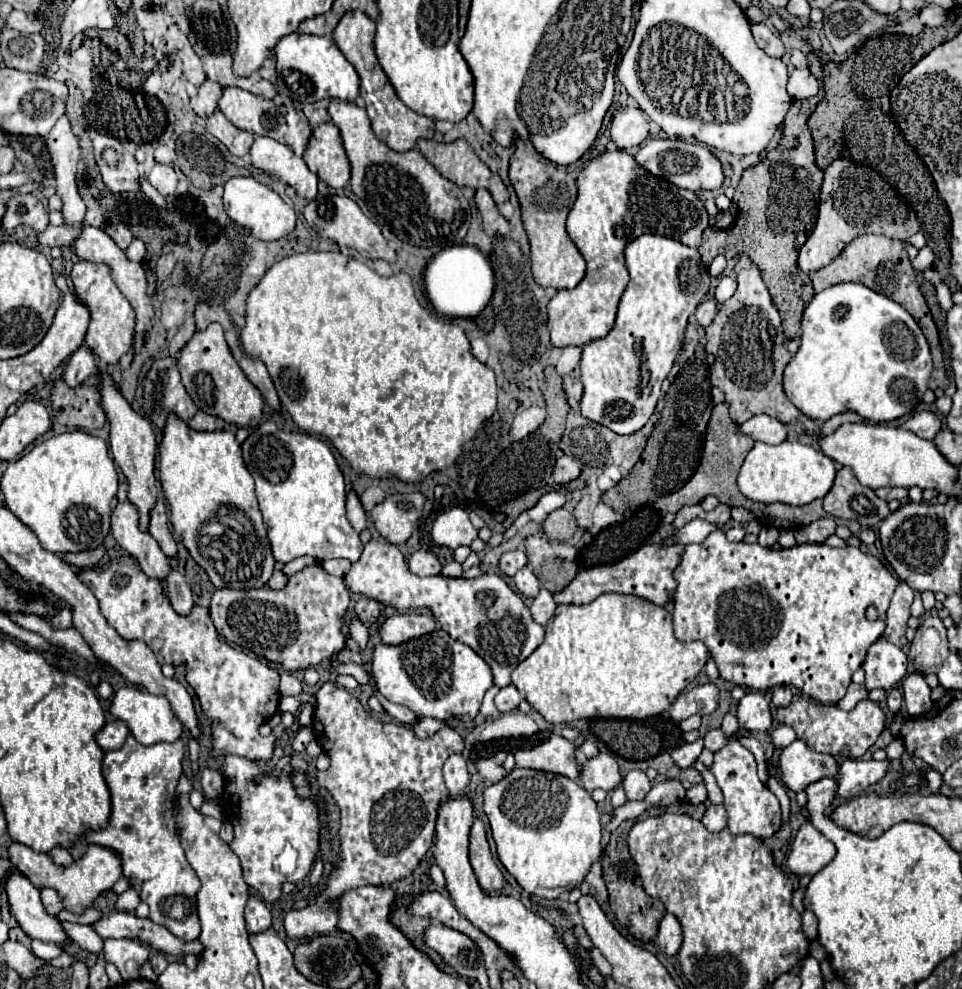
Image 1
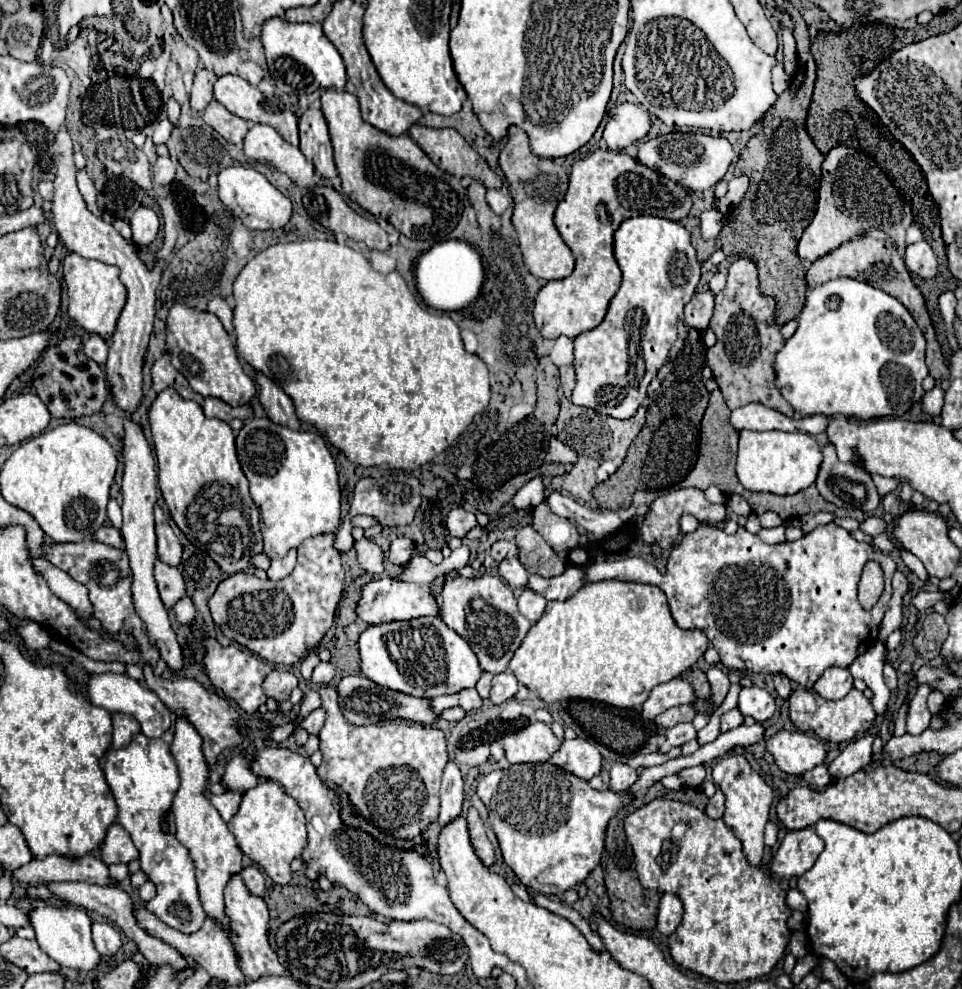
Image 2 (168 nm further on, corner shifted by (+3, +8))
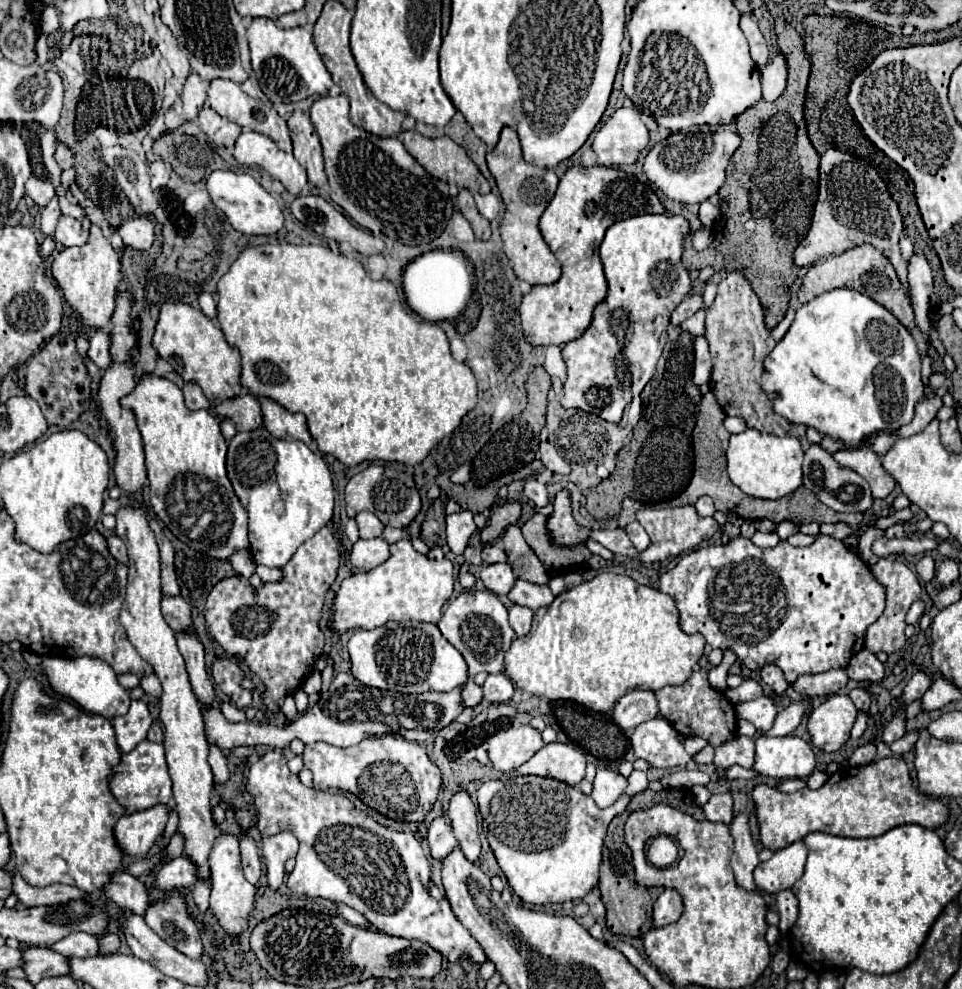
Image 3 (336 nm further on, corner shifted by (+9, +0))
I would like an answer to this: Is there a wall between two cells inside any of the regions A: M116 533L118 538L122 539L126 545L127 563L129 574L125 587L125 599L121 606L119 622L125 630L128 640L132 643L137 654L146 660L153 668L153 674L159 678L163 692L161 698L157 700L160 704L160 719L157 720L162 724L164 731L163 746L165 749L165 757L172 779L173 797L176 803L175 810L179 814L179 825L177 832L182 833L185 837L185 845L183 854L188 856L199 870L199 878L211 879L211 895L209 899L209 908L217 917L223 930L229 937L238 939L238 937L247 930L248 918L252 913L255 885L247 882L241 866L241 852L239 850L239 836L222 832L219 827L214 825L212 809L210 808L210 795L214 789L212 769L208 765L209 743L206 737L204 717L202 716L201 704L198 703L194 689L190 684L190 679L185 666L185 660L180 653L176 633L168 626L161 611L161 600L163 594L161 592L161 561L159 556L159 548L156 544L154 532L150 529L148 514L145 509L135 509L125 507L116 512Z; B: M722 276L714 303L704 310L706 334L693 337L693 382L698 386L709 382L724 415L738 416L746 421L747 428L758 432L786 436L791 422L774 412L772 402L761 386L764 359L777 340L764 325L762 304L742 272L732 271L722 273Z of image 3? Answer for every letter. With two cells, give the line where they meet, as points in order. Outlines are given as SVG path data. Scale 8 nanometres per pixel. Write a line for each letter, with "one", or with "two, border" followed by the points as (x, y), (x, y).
A: two, border (221, 831), (213, 840), (207, 857), (209, 877)
B: two, border (705, 334), (712, 364), (709, 381)

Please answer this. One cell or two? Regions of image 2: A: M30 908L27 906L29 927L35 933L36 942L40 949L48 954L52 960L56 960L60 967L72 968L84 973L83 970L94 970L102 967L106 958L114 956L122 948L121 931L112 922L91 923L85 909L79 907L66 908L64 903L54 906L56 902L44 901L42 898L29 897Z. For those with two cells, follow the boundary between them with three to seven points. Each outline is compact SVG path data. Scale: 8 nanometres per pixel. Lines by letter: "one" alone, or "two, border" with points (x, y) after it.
A: two, border (91, 923), (90, 937), (92, 943), (104, 960)

